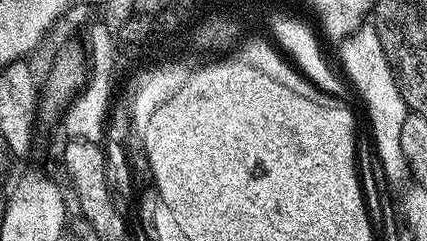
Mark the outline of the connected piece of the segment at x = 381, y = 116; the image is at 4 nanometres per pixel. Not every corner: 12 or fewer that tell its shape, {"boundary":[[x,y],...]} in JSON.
{"boundary":[[372,26],[339,40],[378,167],[402,157],[409,109]]}

